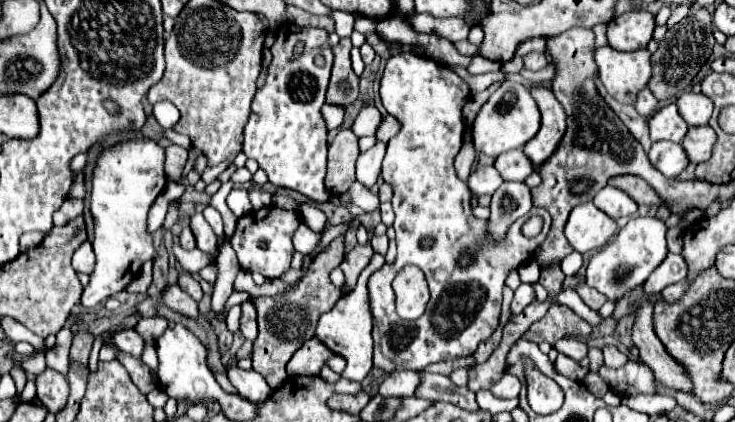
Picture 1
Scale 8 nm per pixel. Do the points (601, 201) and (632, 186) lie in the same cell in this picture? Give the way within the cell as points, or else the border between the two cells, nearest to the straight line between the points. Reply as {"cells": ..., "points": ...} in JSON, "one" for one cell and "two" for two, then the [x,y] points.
{"cells":"two","points":[[608,184],[627,193],[627,195],[629,195],[631,199],[634,199],[637,202],[637,205],[639,207]]}

